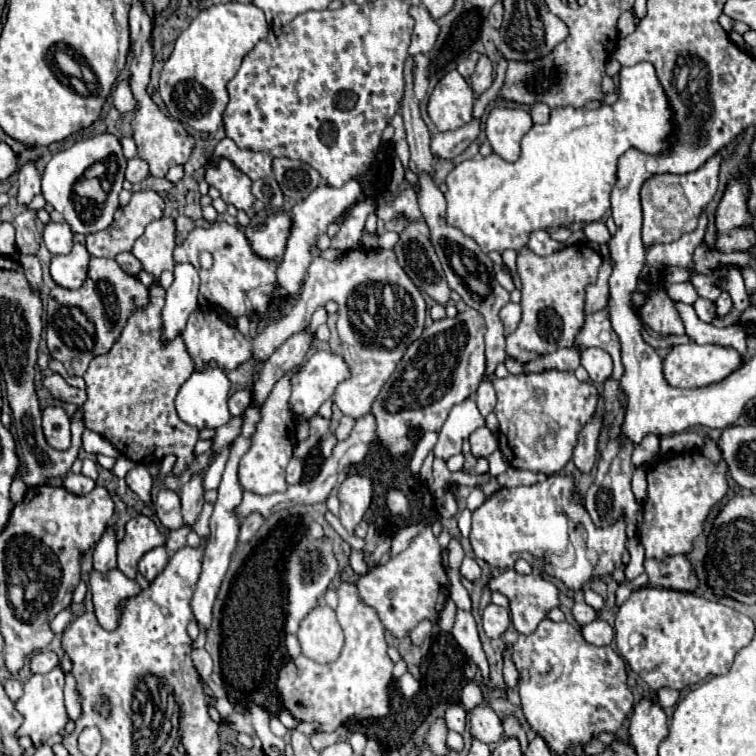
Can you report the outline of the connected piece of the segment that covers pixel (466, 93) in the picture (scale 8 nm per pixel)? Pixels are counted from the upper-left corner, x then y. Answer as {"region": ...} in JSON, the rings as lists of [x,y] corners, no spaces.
{"region":[[[453,69],[433,89],[427,105],[427,113],[439,131],[459,129],[471,121],[473,91],[463,75]]]}

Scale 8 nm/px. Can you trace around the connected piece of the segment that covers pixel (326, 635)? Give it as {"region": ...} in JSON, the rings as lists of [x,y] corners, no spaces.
{"region":[[[327,605],[309,611],[299,625],[297,639],[305,657],[317,663],[333,663],[343,649],[343,631],[335,619],[335,611]]]}

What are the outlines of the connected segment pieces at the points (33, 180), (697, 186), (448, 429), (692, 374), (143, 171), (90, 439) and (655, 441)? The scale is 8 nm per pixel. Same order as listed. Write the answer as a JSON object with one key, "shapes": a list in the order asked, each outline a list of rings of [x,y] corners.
{"shapes":[[[[29,161],[21,167],[17,183],[19,183],[19,195],[17,195],[19,203],[27,205],[27,203],[31,203],[31,199],[37,193],[41,193],[41,173],[39,173],[35,161]]],[[[721,153],[707,159],[699,169],[685,175],[653,175],[643,183],[641,205],[643,205],[643,243],[671,243],[683,233],[689,233],[697,227],[699,213],[717,193],[719,183],[719,165]]],[[[467,399],[449,413],[449,421],[445,421],[443,429],[439,431],[439,441],[433,449],[433,455],[437,459],[447,461],[449,457],[461,453],[461,443],[465,437],[469,437],[479,427],[485,427],[485,419],[481,417],[477,405],[473,399]]],[[[695,341],[685,343],[685,345],[673,345],[669,353],[663,359],[663,375],[671,387],[703,387],[711,385],[715,381],[721,381],[741,365],[739,353],[735,349],[719,347],[719,345],[699,345]]],[[[131,157],[131,159],[129,159],[129,165],[127,165],[125,179],[131,181],[131,183],[141,183],[147,175],[149,175],[149,165],[147,165],[147,161],[141,159],[141,157]]],[[[85,431],[83,433],[83,449],[87,451],[87,453],[95,453],[95,455],[111,455],[111,457],[119,457],[119,451],[105,439],[105,437],[101,437],[99,433],[95,433],[95,431]]],[[[655,435],[645,437],[643,443],[633,449],[633,463],[641,465],[641,463],[651,461],[655,457],[655,453],[657,453],[657,447],[659,447],[659,437],[655,437]]]]}

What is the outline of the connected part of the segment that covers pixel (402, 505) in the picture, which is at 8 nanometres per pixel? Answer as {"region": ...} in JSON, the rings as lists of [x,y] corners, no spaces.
{"region":[[[389,489],[387,495],[385,495],[385,499],[387,499],[387,507],[391,509],[393,515],[401,515],[401,517],[409,515],[409,511],[411,511],[409,509],[409,501],[407,501],[407,497],[401,491]]]}

